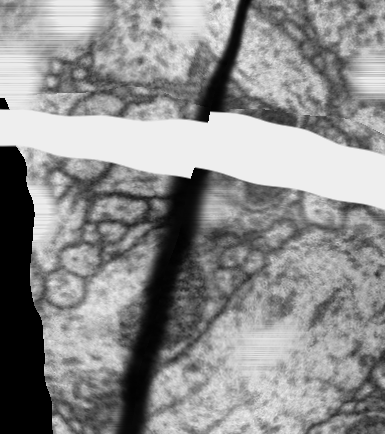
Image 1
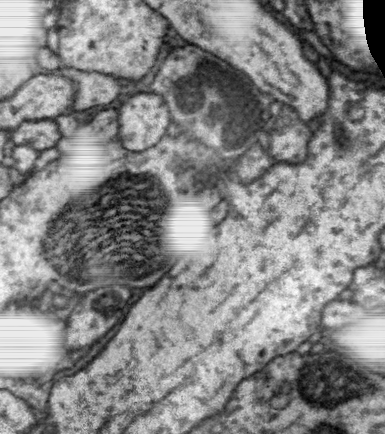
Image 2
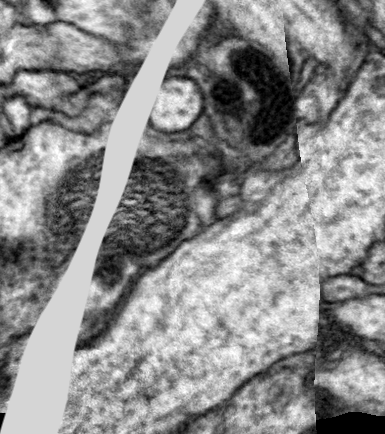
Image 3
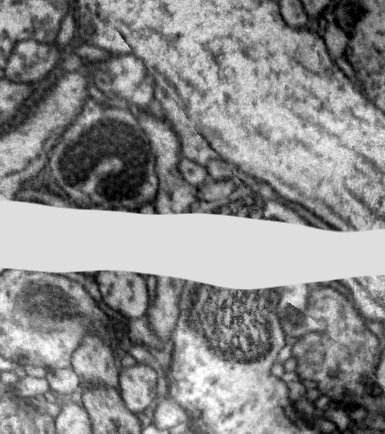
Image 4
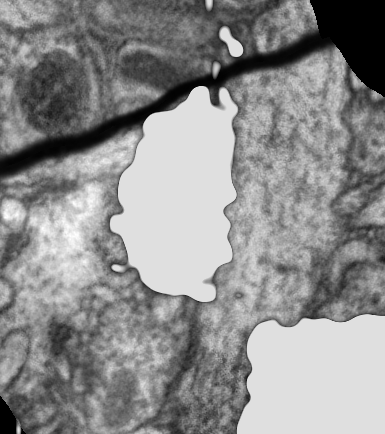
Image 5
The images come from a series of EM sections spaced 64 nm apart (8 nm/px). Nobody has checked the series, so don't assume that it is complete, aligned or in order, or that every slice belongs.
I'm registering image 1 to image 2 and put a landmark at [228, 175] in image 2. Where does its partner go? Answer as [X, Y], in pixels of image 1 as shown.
[251, 230]

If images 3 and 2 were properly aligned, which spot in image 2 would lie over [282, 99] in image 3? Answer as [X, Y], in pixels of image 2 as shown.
[247, 99]

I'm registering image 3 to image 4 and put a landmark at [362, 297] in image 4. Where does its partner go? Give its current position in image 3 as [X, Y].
[89, 357]

